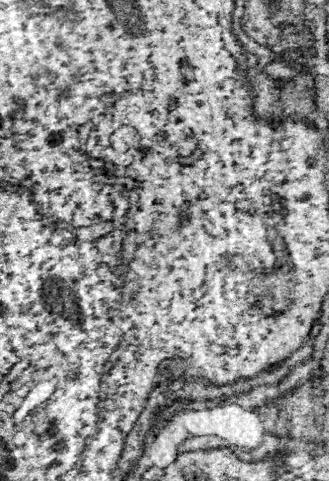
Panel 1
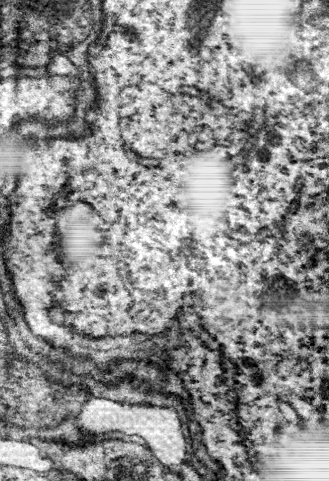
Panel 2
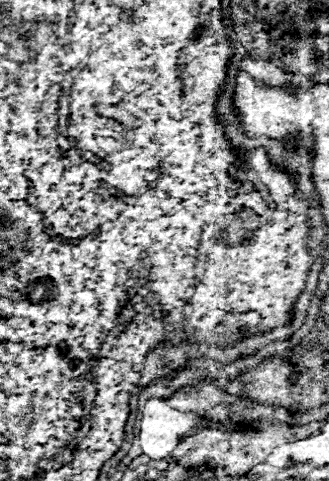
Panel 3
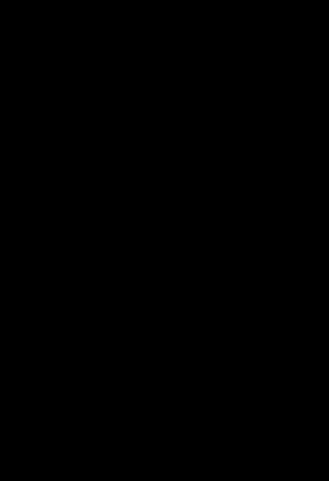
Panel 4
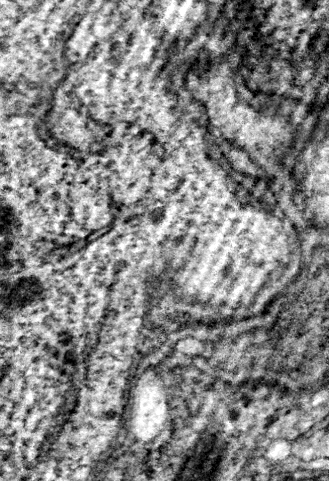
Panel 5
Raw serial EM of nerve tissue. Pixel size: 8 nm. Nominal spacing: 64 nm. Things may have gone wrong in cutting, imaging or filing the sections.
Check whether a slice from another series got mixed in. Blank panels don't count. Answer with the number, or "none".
none

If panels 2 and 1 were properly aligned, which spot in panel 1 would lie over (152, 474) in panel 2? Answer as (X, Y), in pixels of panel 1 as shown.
(176, 474)

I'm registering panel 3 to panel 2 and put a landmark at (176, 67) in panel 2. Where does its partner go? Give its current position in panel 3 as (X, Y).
(152, 67)

